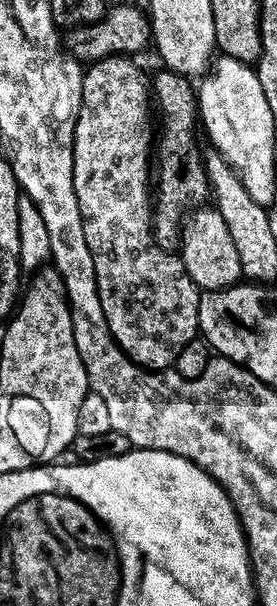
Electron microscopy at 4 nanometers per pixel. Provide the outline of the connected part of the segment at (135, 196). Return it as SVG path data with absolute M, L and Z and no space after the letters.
M113 54L107 58L92 62L83 72L83 96L79 106L79 116L75 122L75 140L73 141L73 189L77 193L77 205L81 209L81 221L85 225L85 241L89 244L89 253L93 253L93 273L97 293L101 297L101 309L109 325L109 333L115 338L115 344L125 352L127 358L144 369L166 371L175 362L175 358L200 334L199 301L201 289L189 277L182 258L178 254L170 255L166 246L160 245L153 234L153 183L147 180L147 158L153 155L153 135L151 139L151 115L153 119L153 87L143 76L143 71L134 63L134 58L126 54Z

